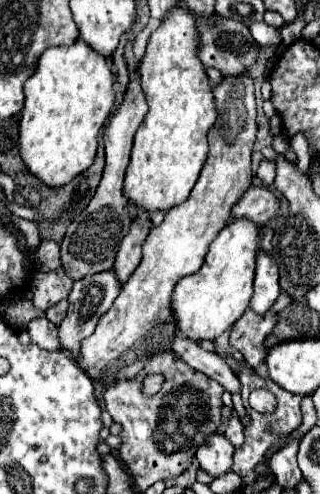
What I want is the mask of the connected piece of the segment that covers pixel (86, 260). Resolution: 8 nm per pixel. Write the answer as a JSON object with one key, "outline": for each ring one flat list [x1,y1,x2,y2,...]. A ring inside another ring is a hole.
{"outline":[[131,41,125,45,125,59,127,59,127,67,129,67,129,85,127,85,125,99,121,101,119,109,111,115,111,119,105,127,105,133,103,133,105,169,103,169,101,181,99,181,97,191,91,197,89,205,83,209,83,213,77,219,71,221,71,225,63,237,63,243,61,243,63,269,73,281,83,279,85,275,95,275,95,273,113,269,119,243,123,241,123,237,127,235,129,225,131,225,129,201,123,195,123,179,125,179,125,169,127,169,129,155,131,155,133,135,145,117,147,103,145,103,145,95,141,91,141,77,139,77,137,65,135,65]]}

